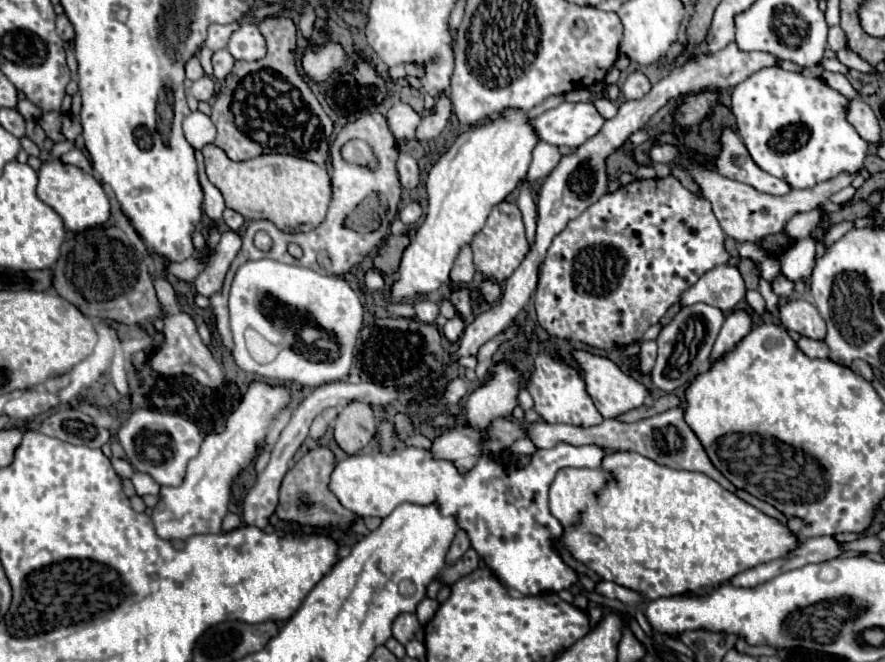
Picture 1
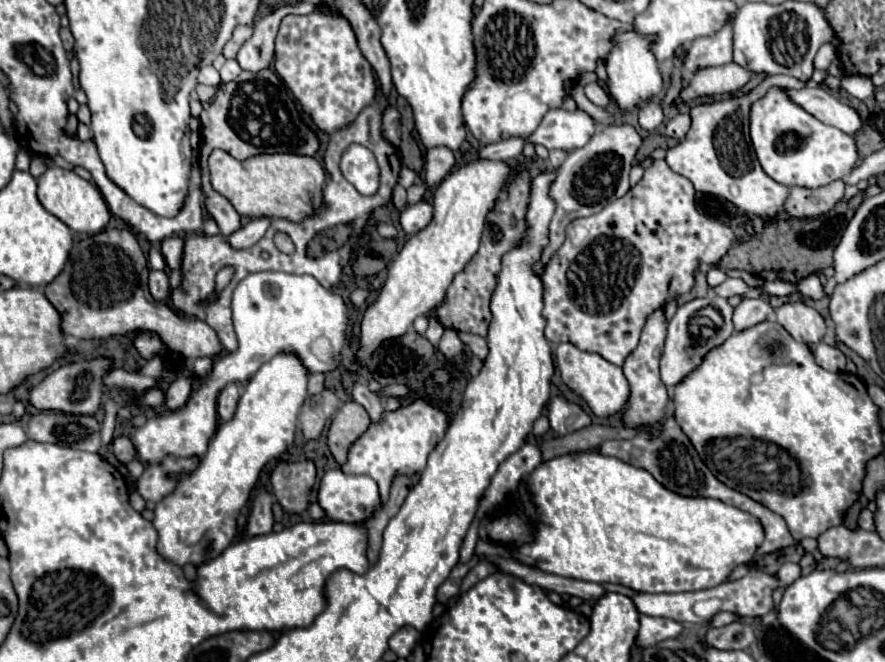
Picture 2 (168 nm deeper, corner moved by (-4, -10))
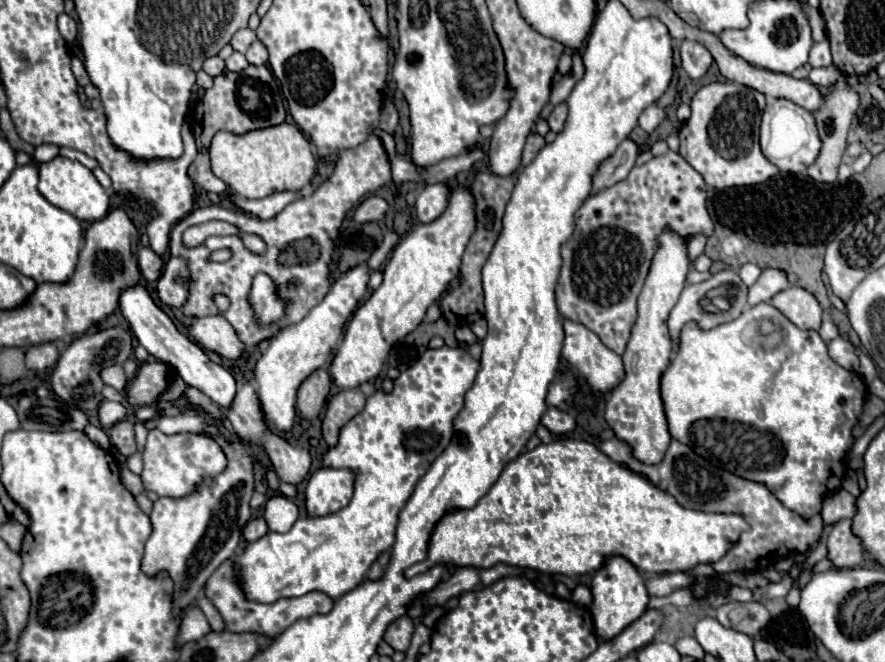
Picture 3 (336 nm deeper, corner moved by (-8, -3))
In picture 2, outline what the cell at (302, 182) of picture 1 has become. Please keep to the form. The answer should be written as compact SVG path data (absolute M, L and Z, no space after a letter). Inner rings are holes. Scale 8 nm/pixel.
M214 149L208 159L212 189L224 195L232 207L250 219L290 219L300 223L314 215L314 209L322 205L322 189L326 173L314 157L276 153L276 155L256 155L246 161L236 161L222 149Z

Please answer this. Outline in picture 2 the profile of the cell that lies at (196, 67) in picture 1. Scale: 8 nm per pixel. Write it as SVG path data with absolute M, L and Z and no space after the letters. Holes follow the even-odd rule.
M212 65L202 67L202 69L200 69L200 75L198 75L198 83L218 87L218 85L220 85L220 75L218 75L218 71L216 71Z

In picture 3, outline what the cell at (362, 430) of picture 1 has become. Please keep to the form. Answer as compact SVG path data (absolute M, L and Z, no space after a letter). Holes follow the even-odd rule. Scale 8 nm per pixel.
M360 388L340 390L336 396L330 398L326 416L322 420L322 436L328 446L334 446L338 442L340 428L364 408L364 402L366 402L366 396L362 394Z

